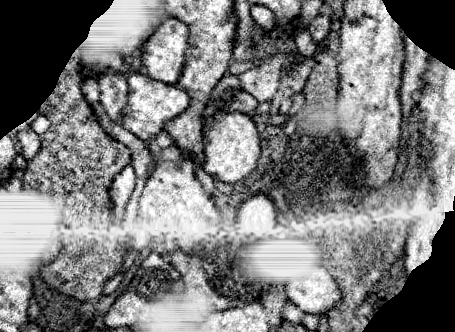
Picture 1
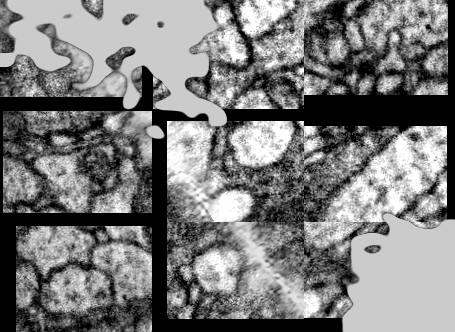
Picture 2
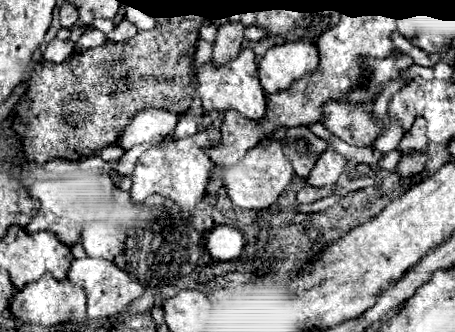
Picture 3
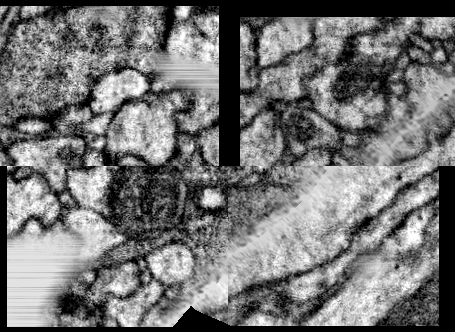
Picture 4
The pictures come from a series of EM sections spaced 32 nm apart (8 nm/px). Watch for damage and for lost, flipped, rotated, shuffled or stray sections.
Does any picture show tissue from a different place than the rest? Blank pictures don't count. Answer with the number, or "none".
none

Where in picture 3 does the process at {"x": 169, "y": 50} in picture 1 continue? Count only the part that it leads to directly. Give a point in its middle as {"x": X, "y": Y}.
{"x": 284, "y": 63}

